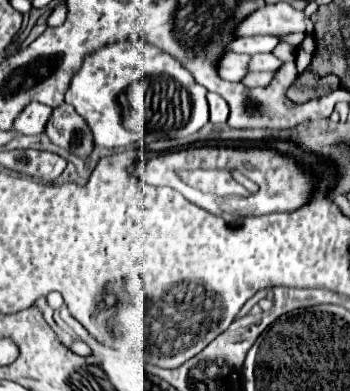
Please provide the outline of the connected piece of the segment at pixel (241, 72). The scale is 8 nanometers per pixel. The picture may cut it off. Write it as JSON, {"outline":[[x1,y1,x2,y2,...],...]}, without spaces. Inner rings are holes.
{"outline":[[226,52,218,64,218,72,224,80,230,82,240,82,248,72,246,64,250,64,250,56,242,56,236,52]]}

